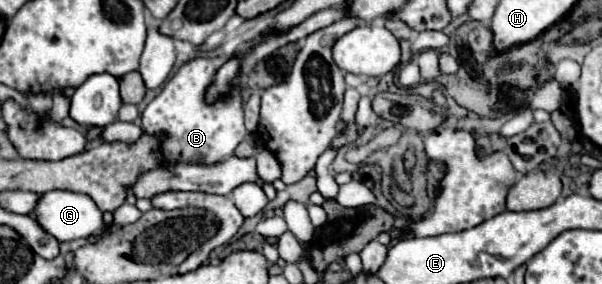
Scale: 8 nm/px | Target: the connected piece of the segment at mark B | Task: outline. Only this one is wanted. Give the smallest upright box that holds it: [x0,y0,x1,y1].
[142,59,246,165]

